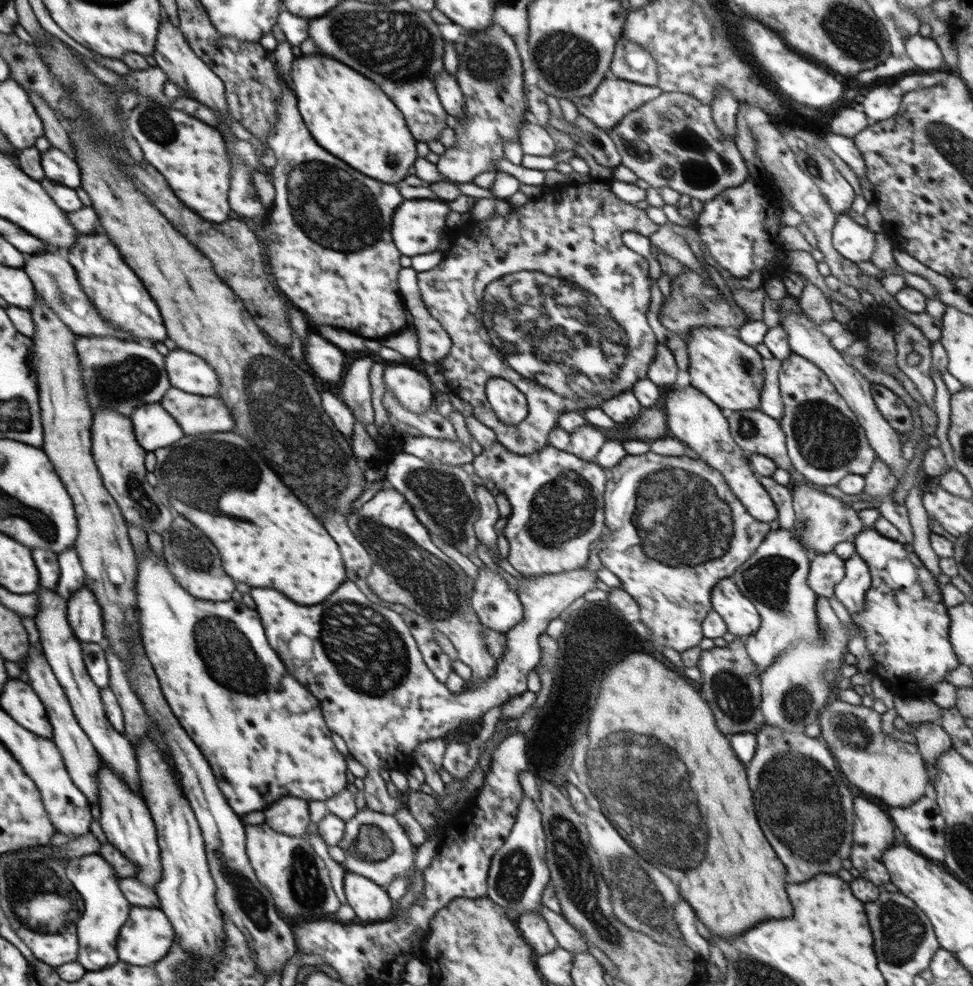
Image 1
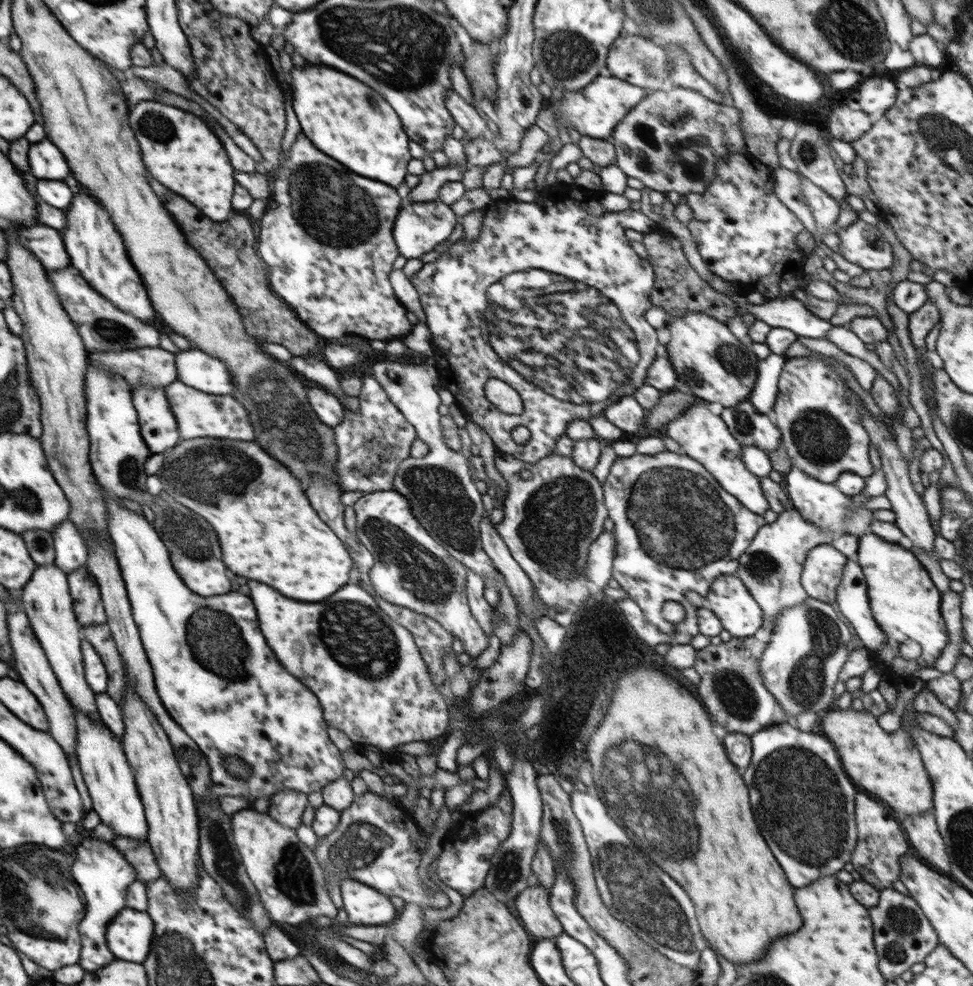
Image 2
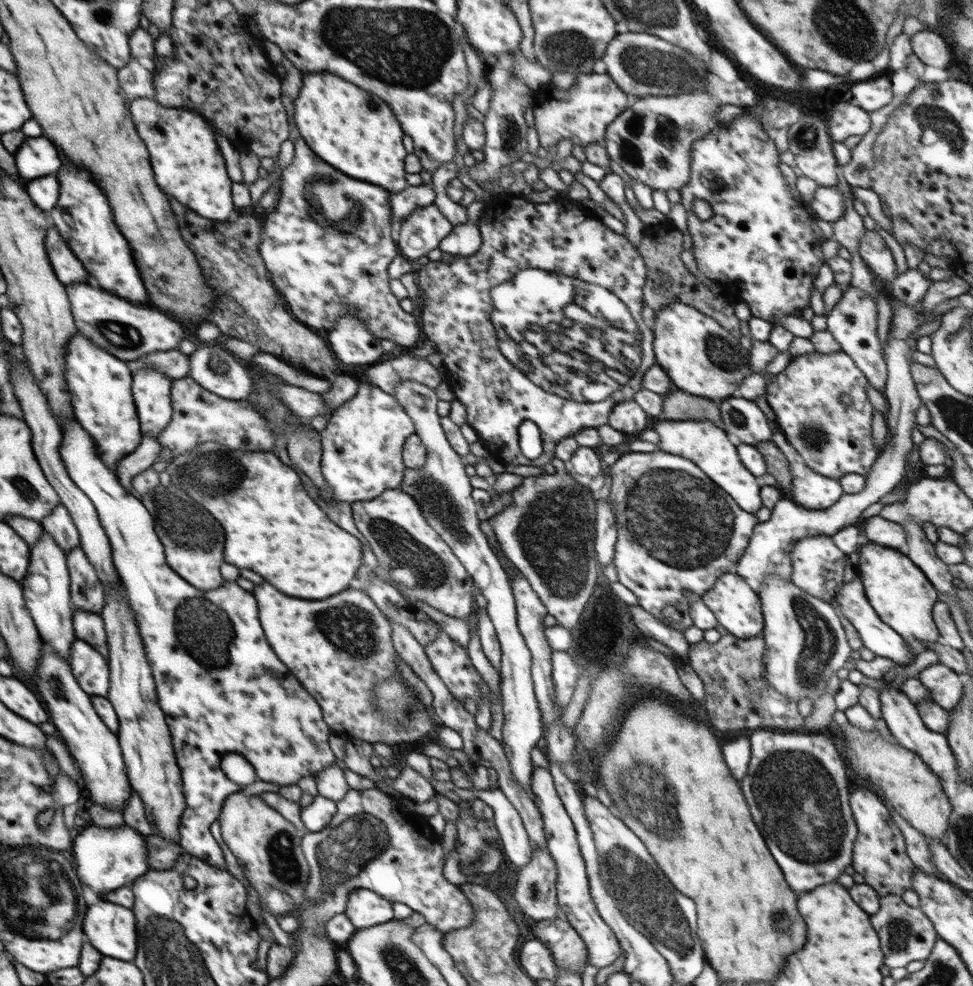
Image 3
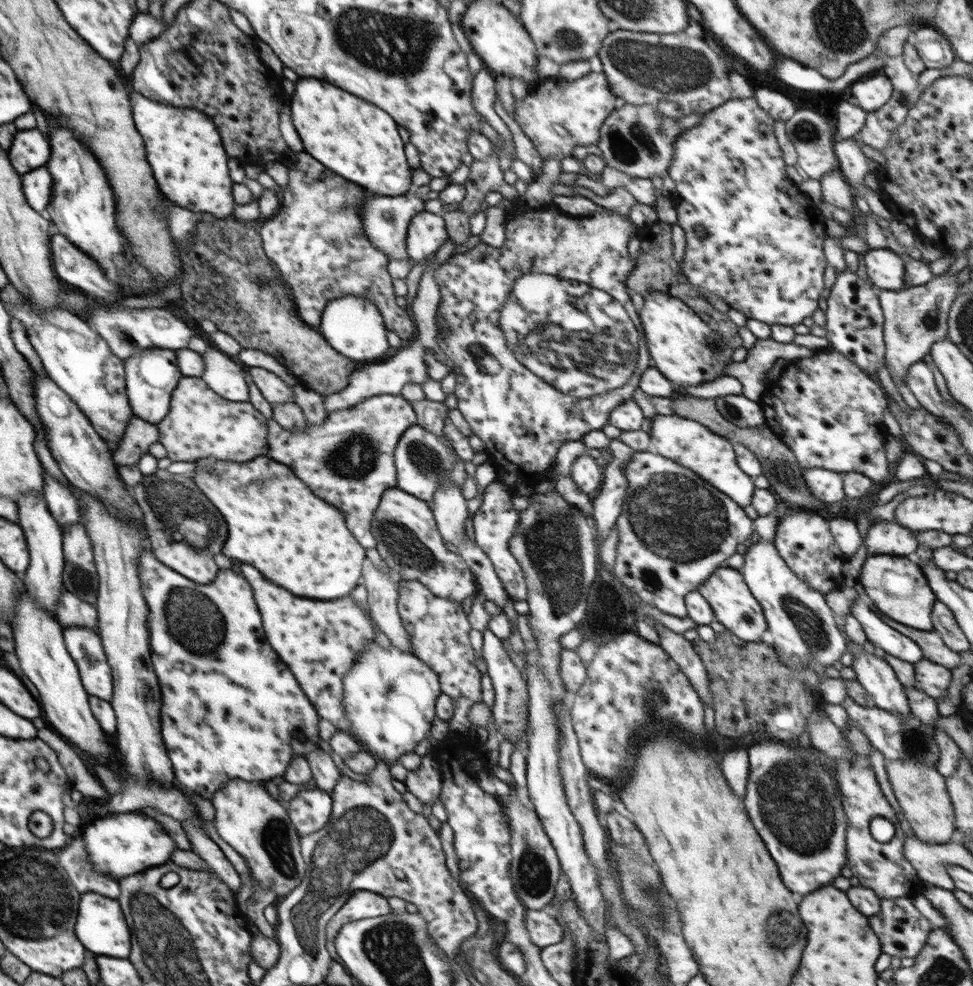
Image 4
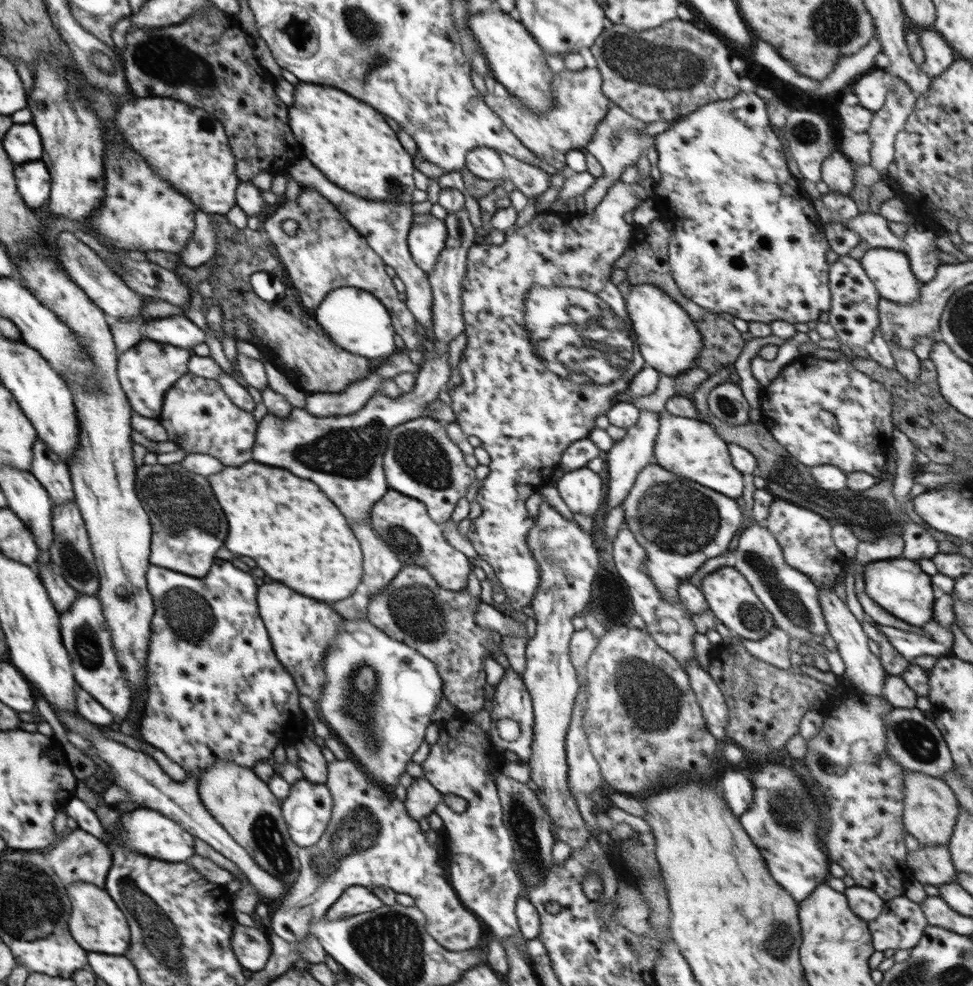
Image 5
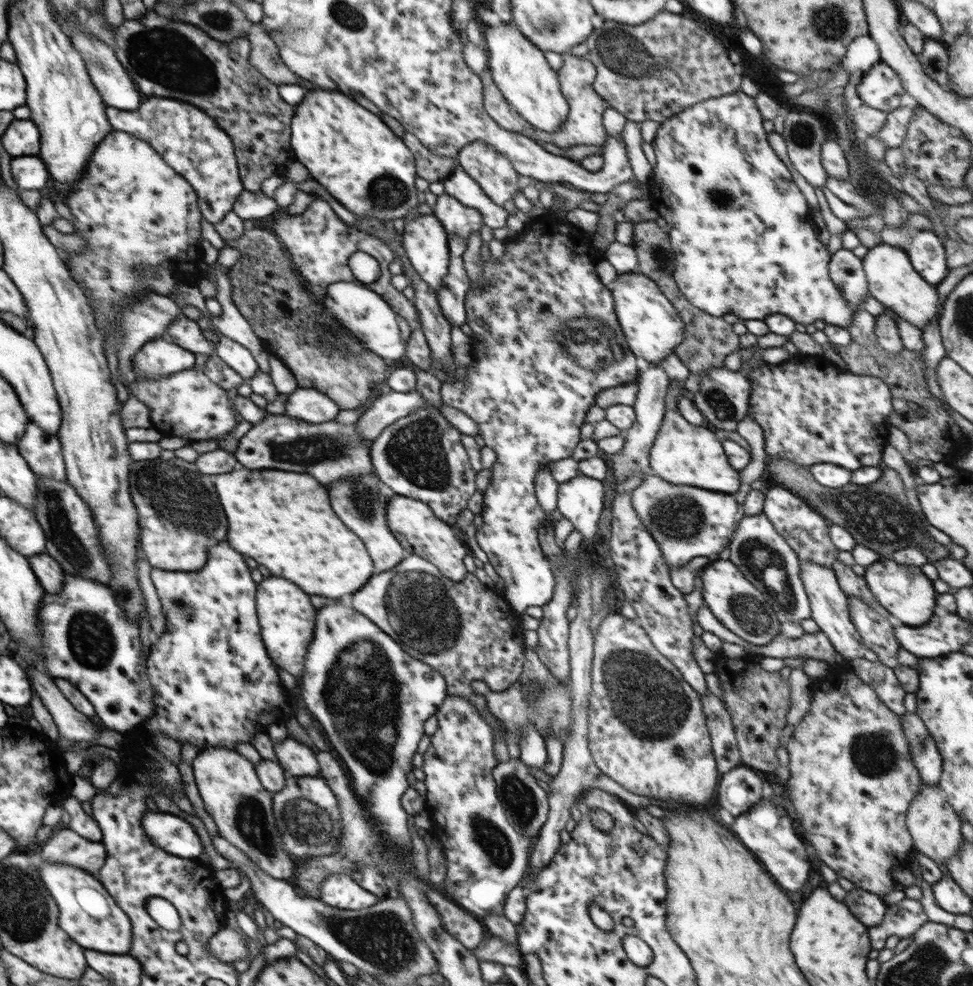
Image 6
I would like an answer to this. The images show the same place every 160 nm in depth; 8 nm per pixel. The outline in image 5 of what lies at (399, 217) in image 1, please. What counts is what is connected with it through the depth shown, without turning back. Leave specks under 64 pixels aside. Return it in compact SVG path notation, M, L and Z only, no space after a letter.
M432 214L413 216L413 223L407 236L407 243L413 261L430 274L439 254L445 247L447 228L445 221Z

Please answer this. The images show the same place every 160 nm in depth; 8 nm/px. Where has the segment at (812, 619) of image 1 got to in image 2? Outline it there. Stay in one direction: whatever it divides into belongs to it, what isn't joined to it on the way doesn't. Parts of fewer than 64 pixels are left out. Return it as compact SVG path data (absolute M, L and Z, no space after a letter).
M794 508L785 510L776 521L760 527L747 553L739 559L734 575L744 583L752 598L760 605L763 626L768 632L773 632L778 615L785 608L798 606L809 598L801 583L801 569L808 552L820 544L831 544L837 537L831 530L822 530L804 520Z

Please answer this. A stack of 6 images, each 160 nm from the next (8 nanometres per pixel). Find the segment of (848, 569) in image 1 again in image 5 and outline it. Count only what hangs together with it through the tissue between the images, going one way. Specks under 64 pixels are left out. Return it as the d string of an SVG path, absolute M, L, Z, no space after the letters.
M876 623L875 627L885 636L906 660L911 662L919 656L934 655L942 657L952 654L953 634L950 628L933 623L924 628L922 633L898 630L891 626Z

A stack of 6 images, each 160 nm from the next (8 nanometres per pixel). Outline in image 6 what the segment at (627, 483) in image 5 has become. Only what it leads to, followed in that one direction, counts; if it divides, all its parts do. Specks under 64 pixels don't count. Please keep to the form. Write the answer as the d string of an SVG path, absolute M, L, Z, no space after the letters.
M650 363L646 371L638 374L638 392L633 405L635 411L635 422L626 429L626 442L624 448L611 456L612 464L610 469L614 471L614 477L618 484L623 483L630 476L634 476L645 471L649 466L649 454L660 426L662 425L664 414L667 412L665 406L665 396L669 390L670 380L666 371L660 364Z

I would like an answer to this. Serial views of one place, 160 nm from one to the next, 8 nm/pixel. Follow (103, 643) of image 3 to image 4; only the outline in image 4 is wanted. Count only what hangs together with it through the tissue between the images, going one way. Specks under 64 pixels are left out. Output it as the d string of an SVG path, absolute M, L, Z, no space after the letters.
M63 589L57 610L57 620L63 626L87 626L97 628L97 610L95 605L82 602L71 592Z

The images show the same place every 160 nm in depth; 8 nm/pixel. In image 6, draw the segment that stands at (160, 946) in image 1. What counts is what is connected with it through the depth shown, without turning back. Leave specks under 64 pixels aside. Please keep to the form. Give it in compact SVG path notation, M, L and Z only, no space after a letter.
M41 859L36 870L47 894L58 902L60 928L68 932L72 940L76 940L80 946L88 950L100 950L106 954L128 954L132 942L131 921L114 902L115 899L104 889L96 875L75 866L45 862Z

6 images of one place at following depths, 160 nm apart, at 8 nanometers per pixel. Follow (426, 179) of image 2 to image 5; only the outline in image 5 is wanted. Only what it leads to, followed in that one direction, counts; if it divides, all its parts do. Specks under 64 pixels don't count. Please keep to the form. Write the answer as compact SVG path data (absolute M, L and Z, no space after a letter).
M302 158L297 164L292 165L288 170L291 177L302 187L310 187L325 196L331 204L342 214L344 218L354 227L366 240L368 246L372 248L380 258L388 265L392 266L400 280L405 284L407 296L407 307L416 317L421 330L426 327L433 327L432 307L433 292L426 274L414 261L409 251L407 236L413 223L413 204L394 204L390 201L364 200L360 196L348 194L346 190L340 190L336 184L332 184L328 178L322 176L320 170L316 170L312 163Z

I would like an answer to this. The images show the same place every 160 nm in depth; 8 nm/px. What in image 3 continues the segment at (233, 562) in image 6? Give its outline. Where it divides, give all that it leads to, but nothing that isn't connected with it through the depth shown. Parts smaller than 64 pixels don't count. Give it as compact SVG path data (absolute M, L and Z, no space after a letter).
M76 418L62 425L60 456L69 478L96 507L101 525L111 545L113 563L119 580L125 586L139 628L145 655L152 667L157 699L164 711L173 740L175 755L181 768L186 810L181 816L179 845L183 852L212 866L226 869L222 849L212 834L210 825L219 820L223 802L241 786L232 782L221 770L221 758L228 753L241 754L254 767L260 780L280 787L296 785L305 776L316 777L336 762L328 738L331 728L323 719L321 706L308 693L288 667L272 652L258 620L258 606L252 592L242 590L234 582L224 582L218 590L198 590L176 574L164 555L154 521L142 501L128 493L110 467L104 465L96 451L94 439Z

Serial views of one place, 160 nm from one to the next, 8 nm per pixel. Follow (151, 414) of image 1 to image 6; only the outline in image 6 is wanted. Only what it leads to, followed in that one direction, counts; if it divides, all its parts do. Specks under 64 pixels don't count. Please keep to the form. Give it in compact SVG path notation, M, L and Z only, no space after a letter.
M166 338L148 341L132 358L132 367L142 378L159 378L194 367L195 354Z

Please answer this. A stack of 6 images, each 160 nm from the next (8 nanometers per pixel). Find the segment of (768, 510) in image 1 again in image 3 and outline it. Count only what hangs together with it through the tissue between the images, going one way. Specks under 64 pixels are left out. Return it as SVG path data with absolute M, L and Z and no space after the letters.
M666 419L656 424L654 431L660 438L658 449L668 454L684 456L689 461L695 462L700 470L704 470L703 474L712 482L720 484L720 489L730 494L742 510L755 514L762 508L763 502L760 496L762 483L743 466L737 452L737 443L732 444L728 440L732 436L726 436L727 433L722 428L714 426L708 420Z

